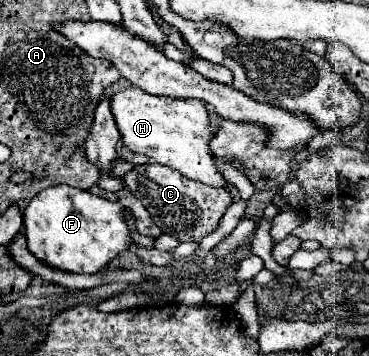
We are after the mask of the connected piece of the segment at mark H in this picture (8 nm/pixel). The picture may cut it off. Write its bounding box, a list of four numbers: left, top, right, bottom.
[111,85,225,187]

